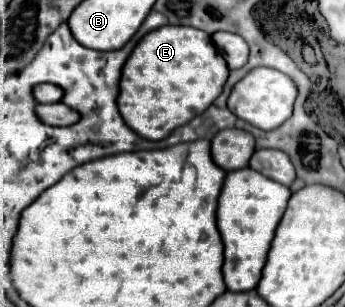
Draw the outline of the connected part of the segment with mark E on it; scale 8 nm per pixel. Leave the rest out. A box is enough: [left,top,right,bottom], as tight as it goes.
[117,24,229,140]

